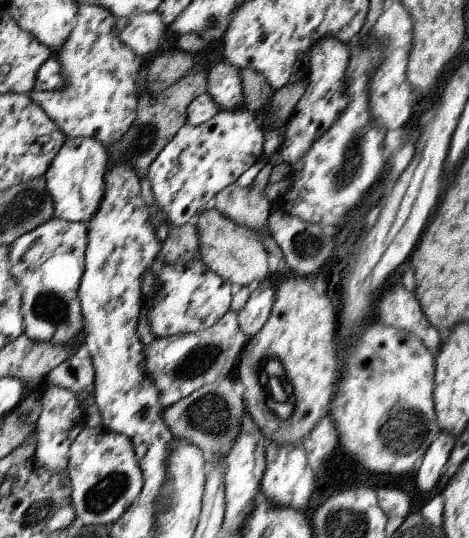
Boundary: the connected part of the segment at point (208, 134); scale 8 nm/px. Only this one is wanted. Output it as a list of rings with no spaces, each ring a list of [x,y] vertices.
[[[247,109],[236,112],[219,111],[202,125],[184,124],[170,143],[161,149],[147,171],[152,184],[155,203],[163,210],[170,228],[181,228],[195,219],[198,213],[211,205],[213,197],[225,187],[237,183],[240,176],[263,155],[265,133],[253,112]]]

